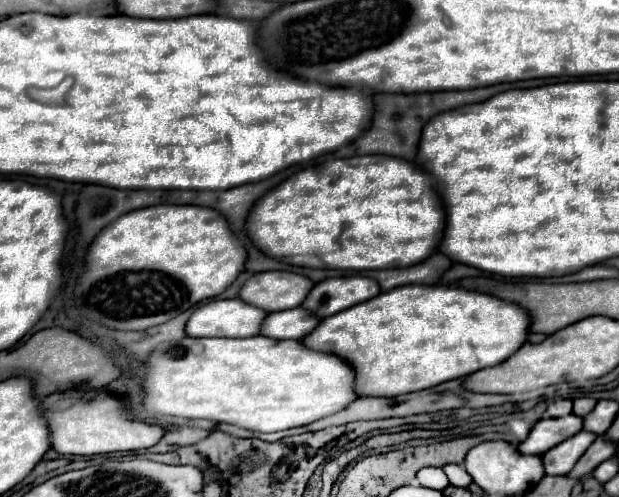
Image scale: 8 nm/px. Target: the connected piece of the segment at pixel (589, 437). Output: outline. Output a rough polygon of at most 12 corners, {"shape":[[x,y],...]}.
{"shape":[[581,430],[541,456],[551,476],[569,474],[595,442]]}

